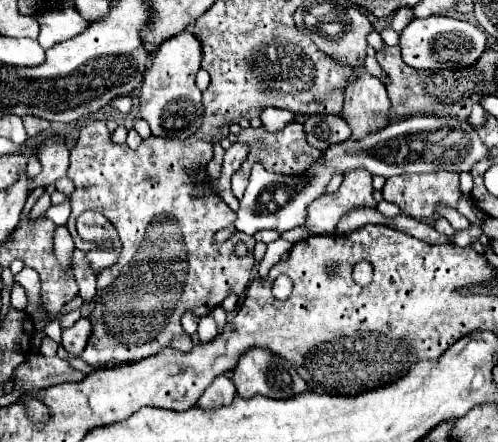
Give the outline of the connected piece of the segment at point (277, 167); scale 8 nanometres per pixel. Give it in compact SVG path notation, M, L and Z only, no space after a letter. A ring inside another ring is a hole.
M292 122L288 124L284 130L280 132L266 132L263 126L259 127L257 130L260 130L260 139L259 146L252 146L252 152L248 156L248 160L240 166L240 170L232 176L232 192L234 196L240 200L244 196L244 190L248 186L248 178L250 178L250 170L254 166L254 162L264 162L264 168L268 172L274 172L274 174L292 174L292 176L300 176L304 174L314 162L318 162L322 158L322 152L316 150L314 146L310 146L306 142L306 132L302 128L302 124L298 122Z

